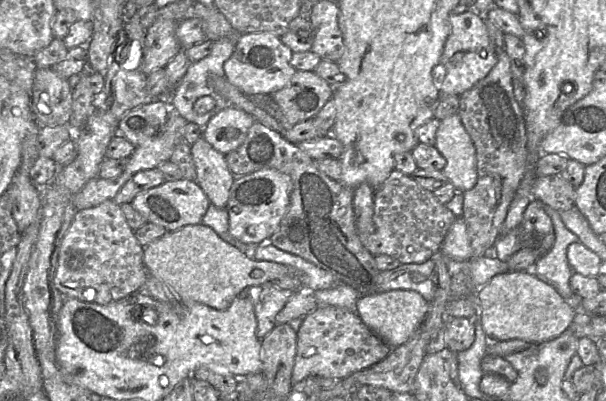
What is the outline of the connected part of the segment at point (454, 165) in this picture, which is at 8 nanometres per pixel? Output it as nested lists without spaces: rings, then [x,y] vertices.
[[[459,113],[440,121],[435,147],[446,160],[442,172],[456,192],[471,190],[477,183],[476,149]]]

